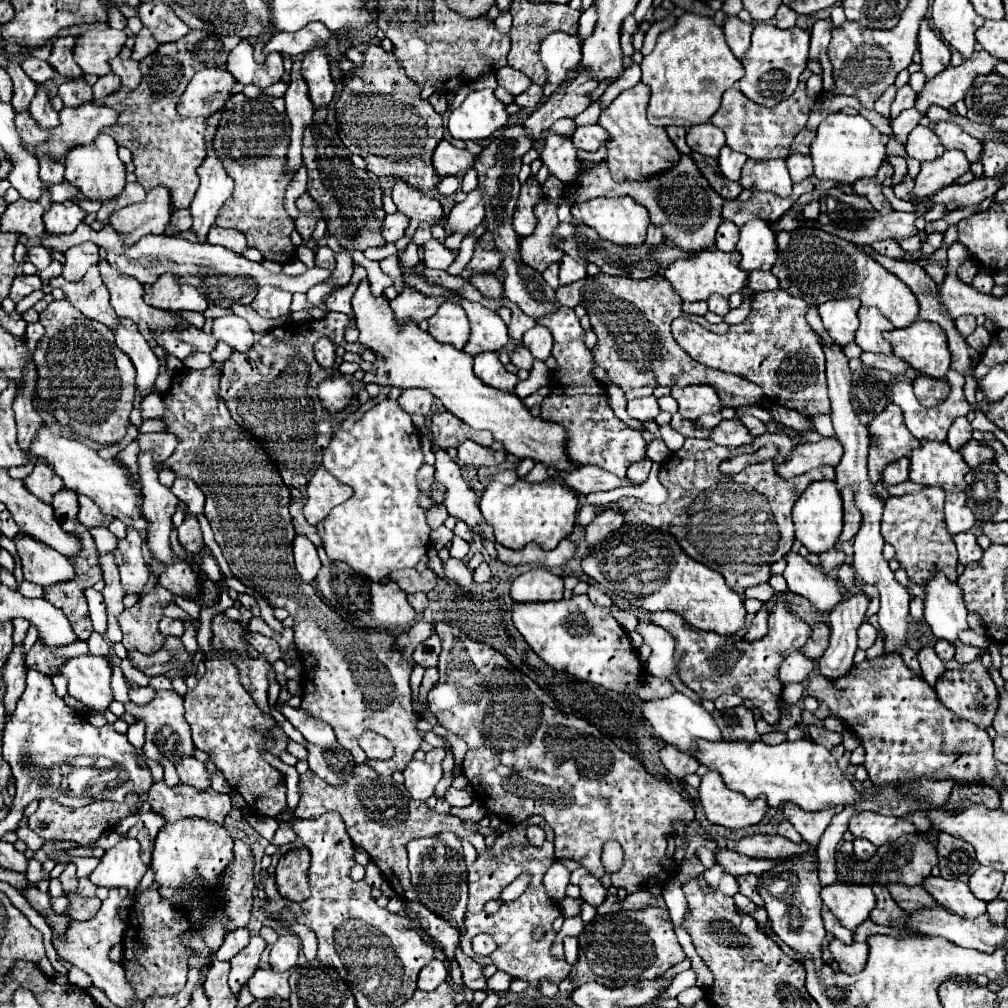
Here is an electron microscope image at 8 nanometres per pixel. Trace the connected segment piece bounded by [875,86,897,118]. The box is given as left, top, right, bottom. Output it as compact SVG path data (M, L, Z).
M889 86L887 90L885 90L885 94L875 102L875 110L881 114L881 116L889 116L889 106L891 106L891 102L893 102L893 98L895 98L895 92L897 92L897 88L895 86Z

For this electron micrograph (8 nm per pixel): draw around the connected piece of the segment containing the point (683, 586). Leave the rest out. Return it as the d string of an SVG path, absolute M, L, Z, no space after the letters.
M685 552L677 554L677 558L673 558L673 570L669 572L669 578L665 578L661 590L657 590L645 598L637 598L637 606L645 608L649 612L663 612L663 610L677 612L695 628L713 630L721 636L731 636L737 630L741 630L743 622L745 622L745 614L747 614L743 600L725 584L723 576L719 572L695 562Z

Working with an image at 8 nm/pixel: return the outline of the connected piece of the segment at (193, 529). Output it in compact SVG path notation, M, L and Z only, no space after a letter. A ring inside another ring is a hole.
M187 514L185 520L183 520L183 524L177 528L177 532L179 532L179 542L181 542L181 546L183 546L185 552L195 554L203 546L203 540L201 540L203 536L201 536L199 522L197 522L195 516Z

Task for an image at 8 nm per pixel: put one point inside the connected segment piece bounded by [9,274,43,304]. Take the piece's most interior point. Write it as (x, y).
(23, 285)

